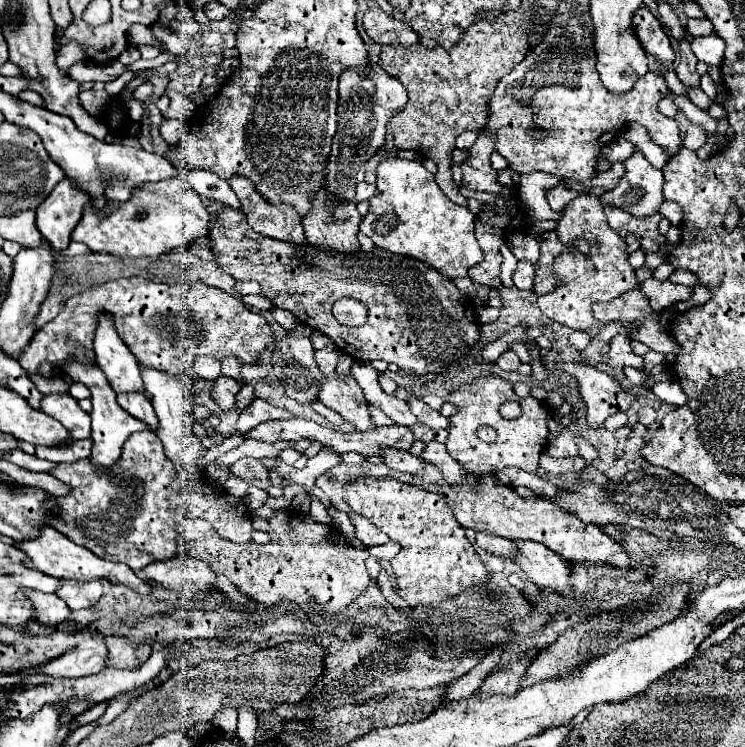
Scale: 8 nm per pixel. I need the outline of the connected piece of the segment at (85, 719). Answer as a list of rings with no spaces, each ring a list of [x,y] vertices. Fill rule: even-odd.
[[[116,695],[116,697],[113,697],[112,699],[105,700],[105,701],[97,704],[96,706],[94,706],[87,712],[78,716],[74,720],[74,723],[72,723],[72,729],[76,730],[80,726],[86,725],[92,721],[99,719],[105,713],[110,702],[117,697],[118,697],[118,695]]]

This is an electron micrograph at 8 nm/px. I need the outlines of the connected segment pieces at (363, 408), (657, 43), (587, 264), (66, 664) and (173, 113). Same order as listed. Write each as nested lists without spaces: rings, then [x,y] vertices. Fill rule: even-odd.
[[[334,371],[328,377],[324,377],[318,399],[324,405],[338,411],[346,421],[354,423],[358,431],[368,431],[368,429],[374,427],[372,421],[370,421],[368,405],[364,403],[362,391],[360,391],[352,373],[338,375]]]
[[[646,7],[636,11],[636,15],[634,15],[634,29],[636,29],[636,35],[638,35],[640,43],[642,43],[642,47],[646,49],[646,53],[654,55],[660,61],[670,63],[670,57],[674,57],[670,39],[664,33],[664,29],[658,23],[658,19]]]
[[[586,193],[578,195],[572,199],[566,209],[562,219],[558,221],[556,233],[560,235],[560,241],[564,247],[576,247],[578,239],[584,239],[590,247],[590,255],[582,255],[580,251],[564,251],[564,255],[556,255],[556,263],[552,263],[552,271],[560,285],[538,297],[538,307],[540,311],[572,329],[590,329],[594,325],[592,317],[592,303],[596,301],[610,301],[626,291],[634,291],[640,285],[640,279],[636,277],[636,269],[628,263],[628,245],[626,239],[616,235],[612,227],[608,227],[606,215],[604,215],[604,205],[600,203],[598,195]]]
[[[92,635],[76,649],[64,653],[56,661],[42,665],[34,677],[28,677],[24,683],[42,685],[48,677],[82,677],[88,673],[98,673],[108,659],[108,647],[104,635]]]
[[[166,87],[166,95],[174,101],[174,103],[170,105],[170,111],[164,113],[166,119],[180,119],[180,121],[186,121],[186,119],[194,113],[196,105],[190,103],[190,99],[188,99],[186,95],[182,95],[182,93],[178,93],[178,91],[170,89],[170,87]]]

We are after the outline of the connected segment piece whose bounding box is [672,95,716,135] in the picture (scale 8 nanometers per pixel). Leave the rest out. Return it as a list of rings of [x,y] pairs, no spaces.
[[[672,95],[672,99],[674,99],[674,103],[676,103],[676,107],[692,121],[692,123],[696,123],[696,125],[700,125],[700,127],[704,127],[706,131],[708,131],[708,135],[712,135],[712,133],[716,133],[716,119],[712,119],[706,111],[702,111],[702,109],[698,109],[688,97],[682,97],[682,95]]]

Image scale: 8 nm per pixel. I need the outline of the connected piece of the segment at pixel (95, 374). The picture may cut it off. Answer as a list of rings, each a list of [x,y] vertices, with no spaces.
[[[96,361],[92,363],[64,363],[62,367],[74,381],[80,381],[84,383],[92,397],[92,411],[90,411],[90,417],[92,417],[92,463],[96,463],[98,467],[102,469],[108,469],[112,467],[118,459],[120,459],[120,449],[124,445],[124,441],[128,439],[130,433],[134,431],[148,431],[150,427],[144,427],[144,423],[140,423],[140,419],[134,419],[132,415],[128,415],[118,403],[116,403],[116,393],[112,391],[112,387],[108,387],[108,379],[104,379],[104,373],[96,367]]]

